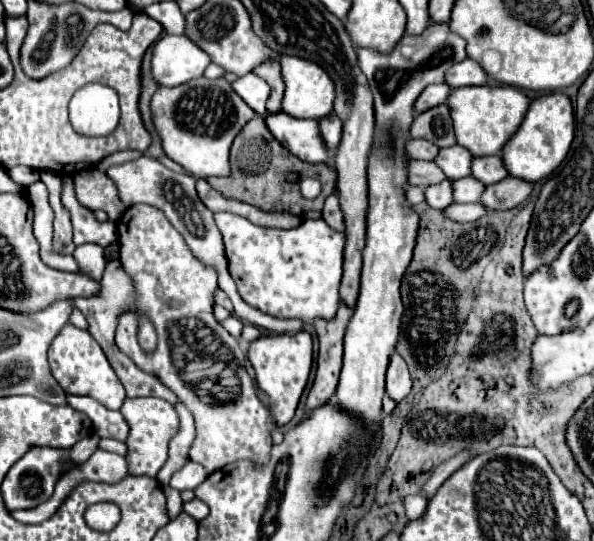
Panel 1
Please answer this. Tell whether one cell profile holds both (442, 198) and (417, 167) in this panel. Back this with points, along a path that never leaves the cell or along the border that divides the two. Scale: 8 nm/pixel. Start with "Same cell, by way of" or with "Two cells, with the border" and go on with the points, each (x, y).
Two cells, with the border (425, 187), (434, 184), (439, 184), (440, 182), (443, 182), (447, 177)

